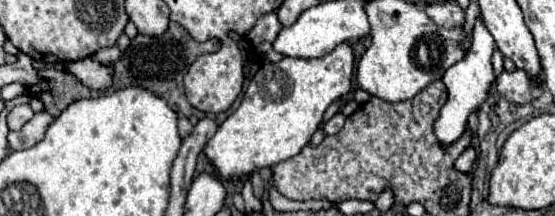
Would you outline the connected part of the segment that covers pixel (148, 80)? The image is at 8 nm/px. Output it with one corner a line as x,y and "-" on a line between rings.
170,22
170,28
166,34
162,34
160,38
148,38
138,34
130,48
122,54
120,62
114,64
114,84
110,90
120,90
120,88
128,88
128,86
138,86
144,88
148,92
154,92
156,96
164,98
168,102
168,106
180,114
180,116
192,116
196,114
196,108
192,108
192,104
188,104
186,96
184,96
184,86
182,86
182,78
188,72
190,64
200,56
200,54
208,54
208,52
216,52
220,48
218,40
206,40
206,42
196,42
180,24

